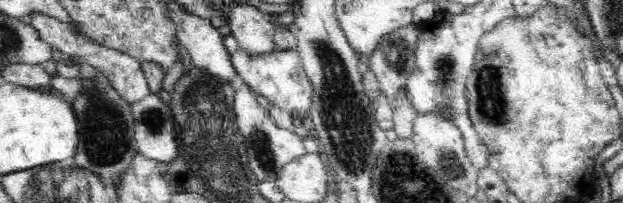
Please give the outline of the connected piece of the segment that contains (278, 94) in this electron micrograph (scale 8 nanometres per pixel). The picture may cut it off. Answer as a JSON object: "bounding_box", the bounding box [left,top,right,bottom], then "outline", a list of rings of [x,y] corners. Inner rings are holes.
{"bounding_box":[223,35,313,119],"outline":[[[224,35],[223,43],[229,52],[232,64],[236,69],[237,76],[250,86],[253,92],[261,94],[272,105],[291,112],[296,119],[300,119],[311,107],[313,99],[313,86],[309,81],[309,76],[305,73],[302,66],[299,52],[294,48],[290,50],[275,50],[266,55],[258,55],[251,58],[239,46],[238,40],[234,36]]]}

